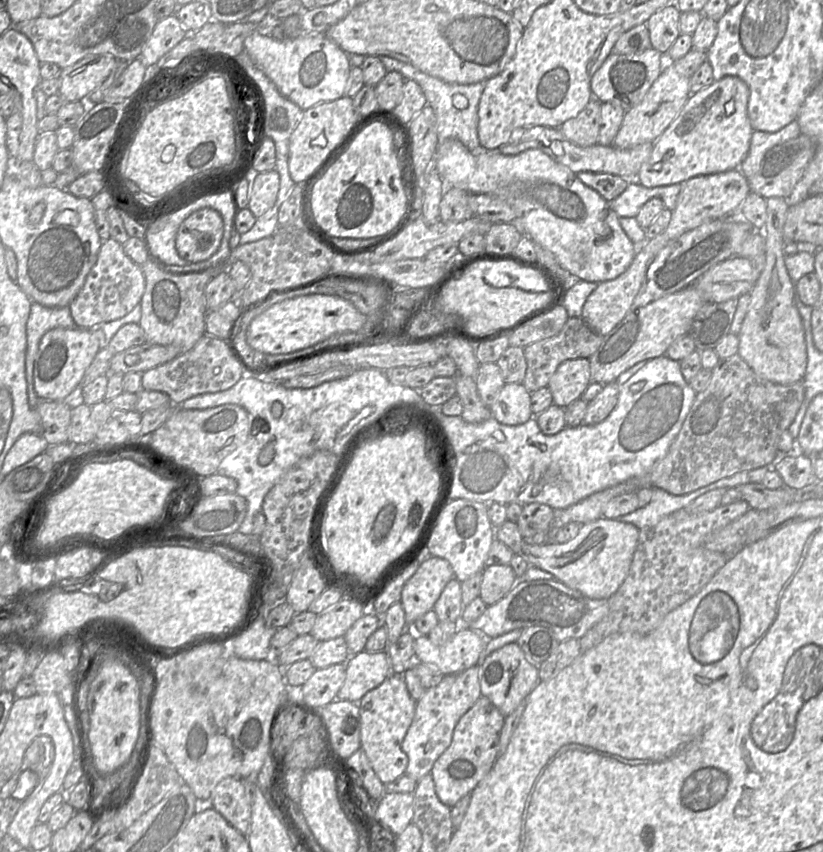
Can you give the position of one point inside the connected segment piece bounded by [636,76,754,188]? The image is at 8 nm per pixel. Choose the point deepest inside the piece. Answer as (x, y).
(712, 133)

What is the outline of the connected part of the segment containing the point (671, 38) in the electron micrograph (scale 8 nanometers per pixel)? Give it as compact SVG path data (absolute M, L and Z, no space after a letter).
M669 4L650 16L645 23L651 45L662 54L666 54L681 34L679 19L681 11L676 4Z

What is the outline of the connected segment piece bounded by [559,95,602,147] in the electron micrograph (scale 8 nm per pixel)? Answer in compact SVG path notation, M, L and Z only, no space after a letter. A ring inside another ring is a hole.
M593 95L593 99L576 117L566 120L559 127L567 140L580 147L588 147L598 143L601 103Z

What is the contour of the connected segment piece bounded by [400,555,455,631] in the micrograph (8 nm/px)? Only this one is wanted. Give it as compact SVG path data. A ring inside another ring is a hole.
M437 556L427 557L416 572L406 581L401 591L401 604L405 613L406 629L413 629L414 622L421 615L433 609L446 584L455 578L449 562Z

